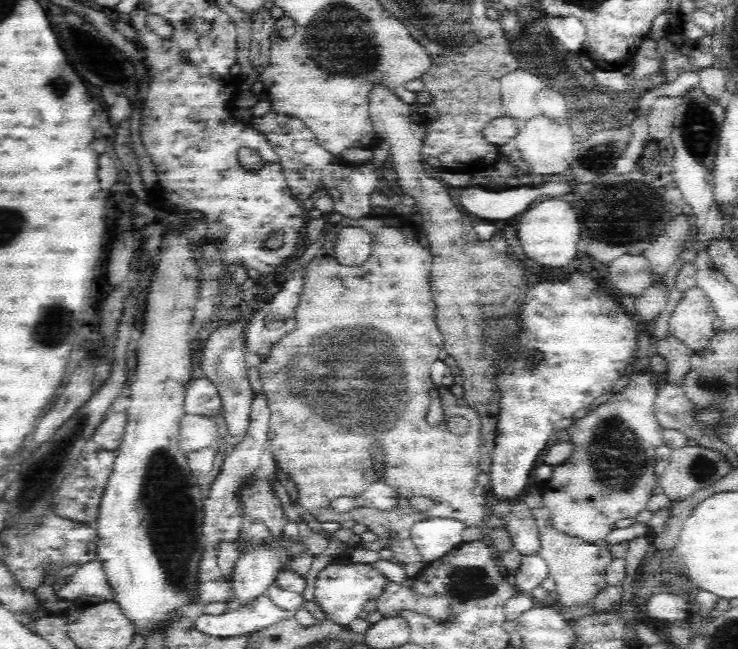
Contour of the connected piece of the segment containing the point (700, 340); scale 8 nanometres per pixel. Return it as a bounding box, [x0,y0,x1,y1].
[670,286,718,352]

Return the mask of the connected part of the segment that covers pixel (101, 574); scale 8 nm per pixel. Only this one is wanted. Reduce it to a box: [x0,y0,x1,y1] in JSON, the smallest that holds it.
[56,560,114,602]

